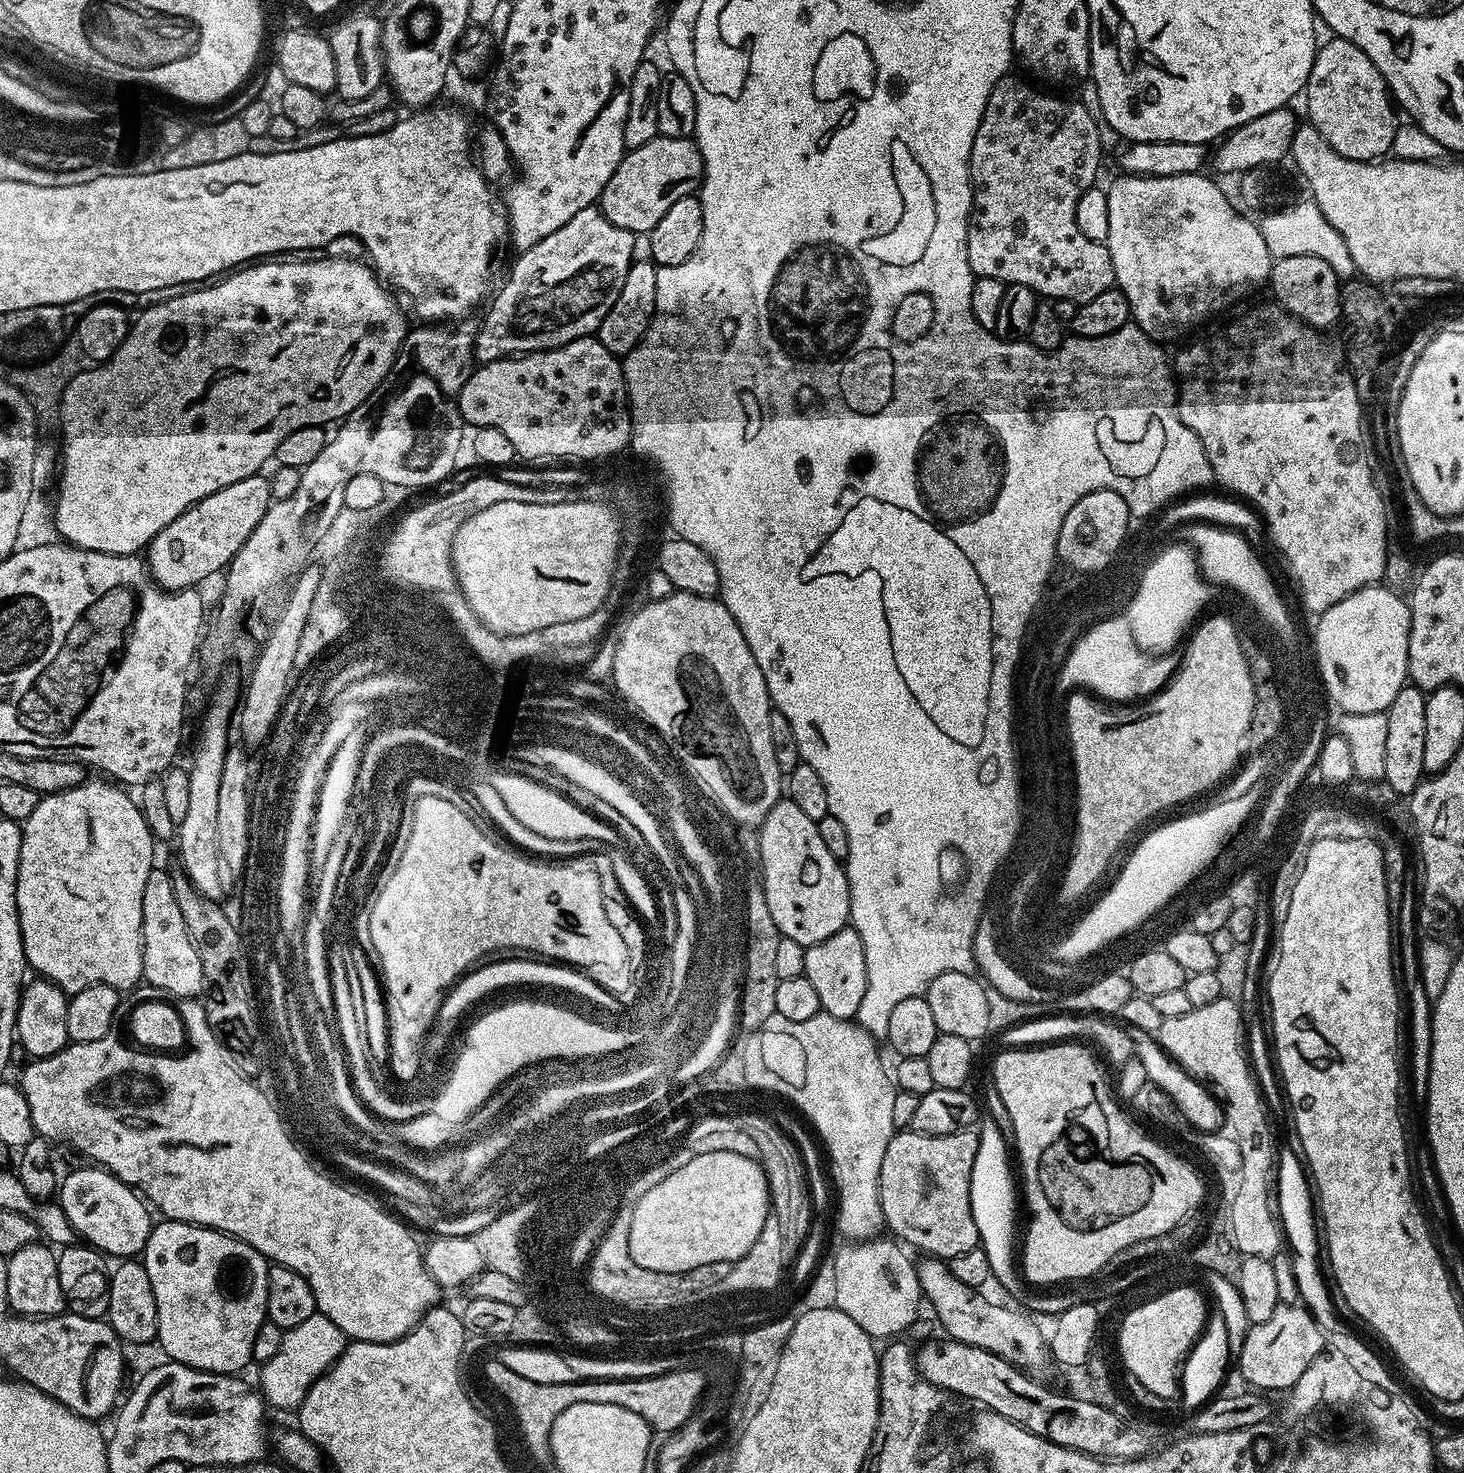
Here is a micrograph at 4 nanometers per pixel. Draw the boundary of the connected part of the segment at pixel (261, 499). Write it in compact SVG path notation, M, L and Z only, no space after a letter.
M257 474L242 478L231 486L222 486L214 494L199 500L190 510L178 514L170 526L148 543L146 563L152 579L169 592L180 592L183 588L196 588L215 572L223 573L242 550L242 546L254 534L258 522L271 506L273 496L269 477Z

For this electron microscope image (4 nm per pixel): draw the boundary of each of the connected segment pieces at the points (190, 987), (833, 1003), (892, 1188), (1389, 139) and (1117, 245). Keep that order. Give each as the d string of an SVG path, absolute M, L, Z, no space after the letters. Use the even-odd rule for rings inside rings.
M160 866L153 867L152 873L146 878L146 890L142 890L142 926L140 927L140 937L144 939L144 974L143 979L149 980L156 988L161 988L161 993L167 994L172 998L196 998L203 993L204 990L204 971L202 970L202 962L200 961L200 955L196 949L195 944L192 943L191 938L188 936L186 930L186 922L182 918L182 910L178 906L178 898L176 897L176 891L172 885L172 876L169 873L164 873Z
M846 926L822 942L804 950L804 977L814 985L821 1009L839 1020L852 1020L860 1012L866 994L866 950L855 927Z
M911 1130L897 1131L886 1146L880 1171L880 1209L886 1228L893 1232L889 1233L897 1241L913 1244L924 1251L921 1253L945 1262L974 1250L980 1243L971 1213L971 1170L964 1166L969 1163L970 1148L960 1140L959 1135L924 1136ZM947 1160L963 1164L963 1168L940 1168Z
M1337 36L1331 39L1317 49L1308 75L1304 91L1307 119L1344 158L1368 163L1377 161L1391 151L1400 124L1391 91L1381 71L1362 48L1354 46L1352 40Z
M1200 172L1194 174L1178 174L1170 178L1158 178L1157 176L1129 176L1127 174L1117 175L1117 180L1112 185L1107 185L1106 191L1110 202L1110 234L1107 238L1107 246L1114 262L1114 274L1116 275L1115 287L1126 294L1126 302L1130 302L1132 311L1131 319L1136 327L1144 331L1157 342L1172 340L1183 332L1188 332L1192 324L1200 324L1211 312L1220 312L1235 296L1244 296L1251 288L1263 285L1267 281L1272 269L1273 257L1270 250L1266 250L1266 238L1262 238L1259 227L1252 224L1244 216L1236 213L1234 205L1228 201L1228 196L1211 180Z

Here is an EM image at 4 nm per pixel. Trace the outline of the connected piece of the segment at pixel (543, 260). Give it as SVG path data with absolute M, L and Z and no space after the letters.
M593 206L586 210L578 210L578 214L574 214L574 218L570 218L570 222L566 222L566 226L558 226L558 230L554 230L554 234L546 234L546 238L542 238L542 242L530 246L530 250L519 253L515 257L517 260L512 264L512 273L509 274L508 281L501 286L500 293L498 293L498 288L495 295L491 297L492 305L489 306L484 321L479 321L474 345L475 359L480 364L489 364L495 360L504 360L507 356L518 356L525 352L545 352L548 348L561 348L564 344L581 340L583 336L599 333L602 318L606 318L606 314L610 314L610 306L614 306L614 301L618 299L618 293L622 291L622 286L626 283L626 274L630 272L632 261L637 255L636 240L638 240L637 233L622 230L622 226L614 226L614 222L610 222L600 213L599 207Z

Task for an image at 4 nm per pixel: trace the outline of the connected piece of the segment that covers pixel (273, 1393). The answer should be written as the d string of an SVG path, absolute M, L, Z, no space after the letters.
M319 1314L306 1318L302 1326L287 1329L280 1352L274 1354L274 1358L267 1360L259 1369L258 1388L265 1401L269 1405L285 1404L292 1410L299 1409L313 1379L319 1376L322 1370L331 1368L333 1362L342 1355L349 1343L349 1337L345 1336L342 1330L338 1330L338 1326L330 1322L330 1318Z

